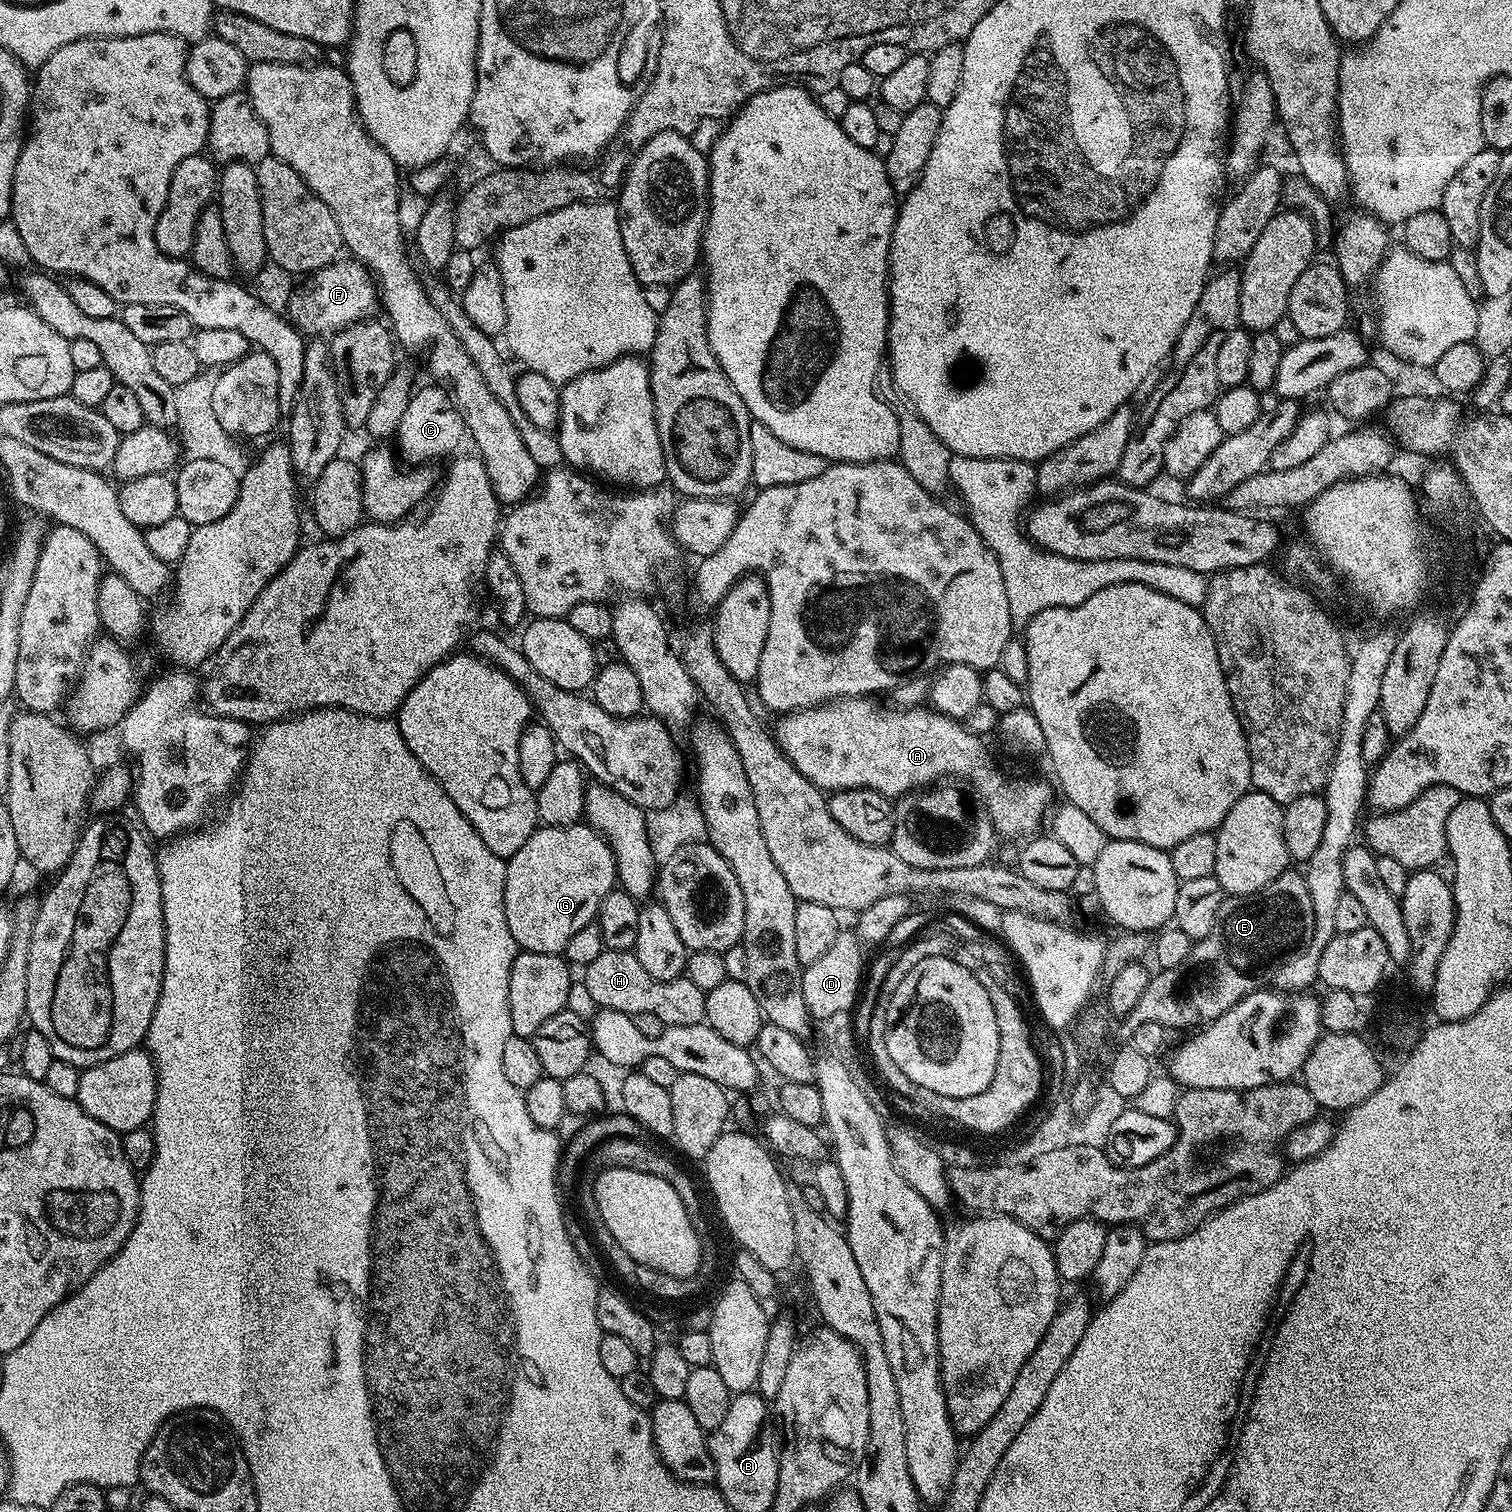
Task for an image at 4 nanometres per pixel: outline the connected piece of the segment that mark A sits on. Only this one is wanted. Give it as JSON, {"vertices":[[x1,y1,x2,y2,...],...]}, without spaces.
{"vertices":[[850,696,829,700,828,703,818,704,815,708,799,708,796,712,781,715,780,725,774,728,775,741,786,758,806,779,829,793,841,792,847,788,870,788,883,796,899,798,949,778,955,778,957,781,969,780,976,787,976,792,988,811,985,812,987,819,992,821,993,828,1001,837,1031,838,1041,831,1040,823,1043,822,1044,815,1046,820,1053,807,1051,783,1048,785,1036,776,1007,776,992,761,992,756,984,745,985,737,974,735,964,722,954,719,953,716,943,716,928,706,902,709,887,703,879,704,876,700,879,699]]}

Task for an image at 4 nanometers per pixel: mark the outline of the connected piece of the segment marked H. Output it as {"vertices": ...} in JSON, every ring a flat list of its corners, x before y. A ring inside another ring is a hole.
{"vertices":[[605,951,596,961,590,962,588,968,583,969,584,988,590,999,596,1003,597,1009,609,1008,618,1010,627,1016,639,1013,653,1013,659,1017,665,1026,677,1024,690,1026,704,1020,704,998,706,993,698,990,694,982,687,978,662,982,658,978,650,978,642,962,638,962,635,951,609,952]]}

